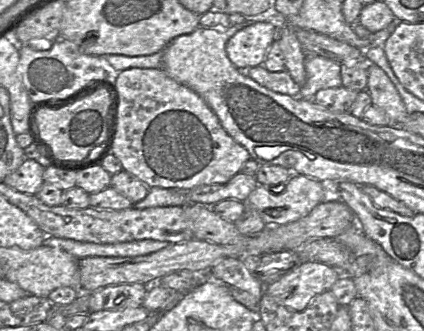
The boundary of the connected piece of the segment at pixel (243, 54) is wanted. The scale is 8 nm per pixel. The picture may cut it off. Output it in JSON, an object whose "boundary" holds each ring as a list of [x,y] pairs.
{"boundary":[[[248,21],[248,24],[236,32],[226,43],[227,57],[241,71],[263,65],[268,49],[277,39],[277,29],[272,21]]]}

